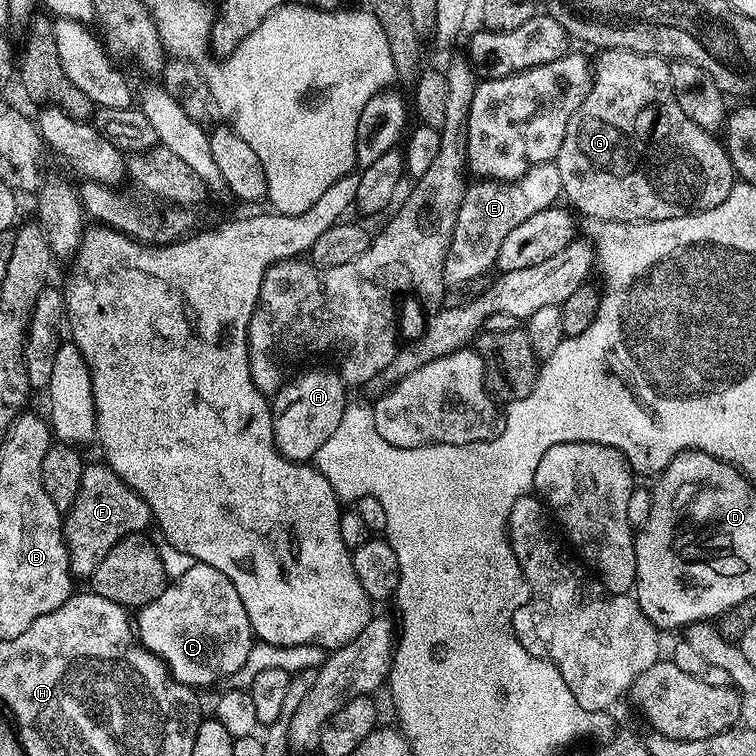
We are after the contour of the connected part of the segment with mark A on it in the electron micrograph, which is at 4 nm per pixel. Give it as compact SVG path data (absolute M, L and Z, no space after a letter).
M331 371L304 372L296 377L293 375L275 392L271 401L272 425L276 448L285 460L311 461L318 454L322 442L334 434L344 413L346 385L341 380L339 371Z

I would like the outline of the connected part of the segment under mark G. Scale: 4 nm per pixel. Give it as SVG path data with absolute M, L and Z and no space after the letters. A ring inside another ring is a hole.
M609 48L601 51L597 60L594 60L592 70L592 85L590 94L586 94L586 102L578 106L578 110L570 118L566 126L566 138L562 138L562 146L558 150L555 163L558 166L558 174L562 174L562 196L581 217L589 216L592 220L599 222L622 222L623 224L634 224L641 220L661 220L662 218L682 218L686 214L694 214L702 210L710 210L718 206L730 194L733 184L737 183L738 177L735 168L732 167L732 160L728 156L728 149L713 133L707 132L698 126L682 111L682 106L674 98L670 90L669 61L662 56L647 56L637 52L624 52L621 48Z

